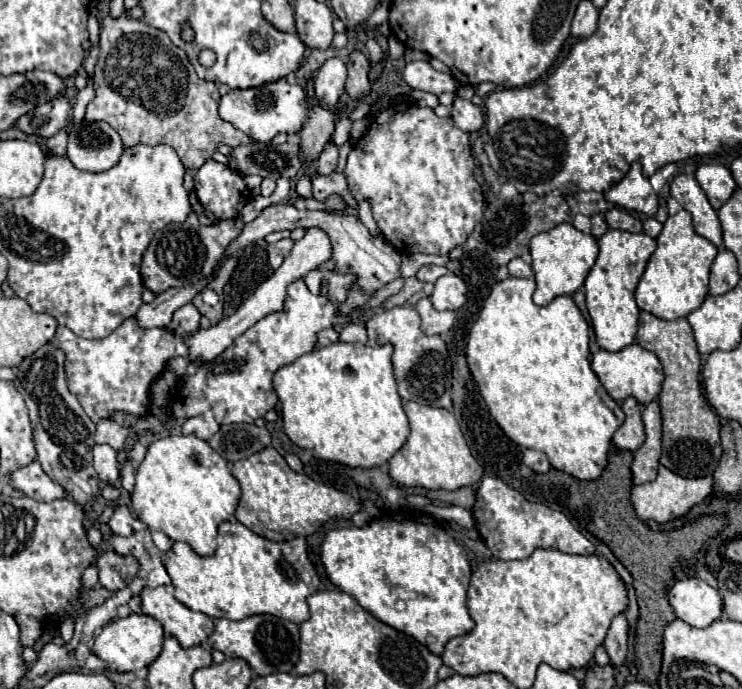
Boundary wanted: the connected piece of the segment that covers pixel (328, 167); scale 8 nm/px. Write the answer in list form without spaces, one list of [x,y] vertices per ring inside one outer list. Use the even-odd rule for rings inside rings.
[[[329,142],[323,148],[323,152],[321,152],[319,160],[317,160],[317,168],[315,170],[317,170],[319,176],[329,176],[329,174],[335,172],[335,166],[337,166],[337,148],[335,148],[333,142]]]

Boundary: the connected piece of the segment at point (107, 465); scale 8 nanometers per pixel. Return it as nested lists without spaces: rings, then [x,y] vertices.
[[[93,446],[93,468],[101,482],[113,486],[119,480],[119,464],[115,450],[109,446]]]

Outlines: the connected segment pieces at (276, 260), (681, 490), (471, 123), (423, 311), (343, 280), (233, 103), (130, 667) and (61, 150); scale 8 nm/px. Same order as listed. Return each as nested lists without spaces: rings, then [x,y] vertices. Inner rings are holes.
[[[285,238],[285,240],[279,240],[279,242],[269,244],[267,256],[269,256],[269,264],[271,264],[273,270],[277,270],[277,268],[283,264],[283,260],[289,256],[293,244],[295,244],[295,242],[293,242],[291,238]]]
[[[659,466],[659,474],[653,482],[649,484],[641,484],[641,486],[633,486],[631,490],[631,500],[635,506],[635,512],[641,520],[655,520],[655,522],[669,522],[673,518],[681,518],[685,516],[695,504],[703,502],[709,494],[713,492],[713,478],[705,476],[705,478],[681,478],[677,474],[673,474],[671,470]]]
[[[459,96],[453,102],[451,118],[453,118],[455,126],[465,132],[475,132],[483,126],[483,112],[471,100],[463,100]]]
[[[421,298],[415,308],[417,308],[417,312],[419,312],[421,320],[423,320],[421,328],[429,336],[433,336],[433,334],[445,334],[455,324],[455,312],[451,312],[451,310],[443,310],[443,312],[435,310],[429,298]]]
[[[325,274],[325,278],[329,282],[329,292],[327,294],[333,300],[339,300],[339,302],[343,302],[347,298],[347,292],[351,290],[353,282],[357,280],[355,274]]]
[[[277,80],[271,84],[263,84],[259,88],[261,90],[231,90],[229,94],[225,94],[219,102],[221,120],[233,124],[237,130],[245,132],[255,142],[271,142],[273,136],[277,136],[279,132],[299,132],[307,118],[307,102],[303,90],[297,84],[289,84],[287,80]]]
[[[131,614],[127,618],[117,618],[109,622],[101,634],[93,640],[93,652],[107,662],[111,670],[117,672],[135,672],[147,668],[163,648],[163,628],[161,624],[145,614]]]
[[[67,126],[65,130],[61,130],[59,134],[55,134],[53,138],[47,140],[47,150],[49,150],[51,154],[63,156],[63,154],[67,152],[67,150],[65,150],[65,146],[67,146],[67,132],[69,132],[69,126]]]

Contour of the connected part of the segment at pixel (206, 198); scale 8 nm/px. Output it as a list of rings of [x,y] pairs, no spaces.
[[[207,160],[197,170],[195,192],[203,208],[219,220],[237,218],[251,196],[243,176],[215,160]]]

